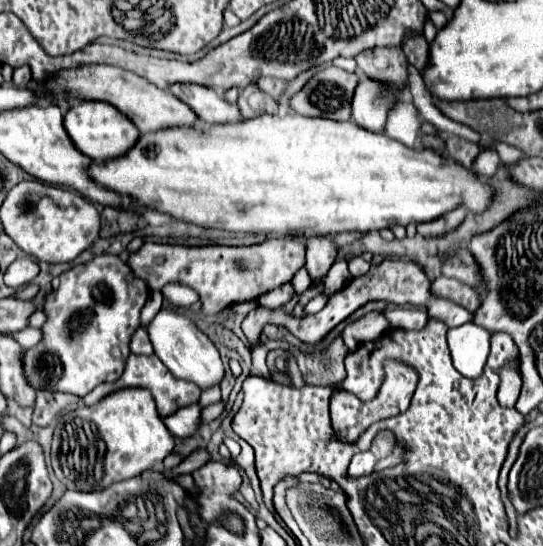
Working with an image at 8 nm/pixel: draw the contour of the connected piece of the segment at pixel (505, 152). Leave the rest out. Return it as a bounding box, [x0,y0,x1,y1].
[481,142,527,164]

